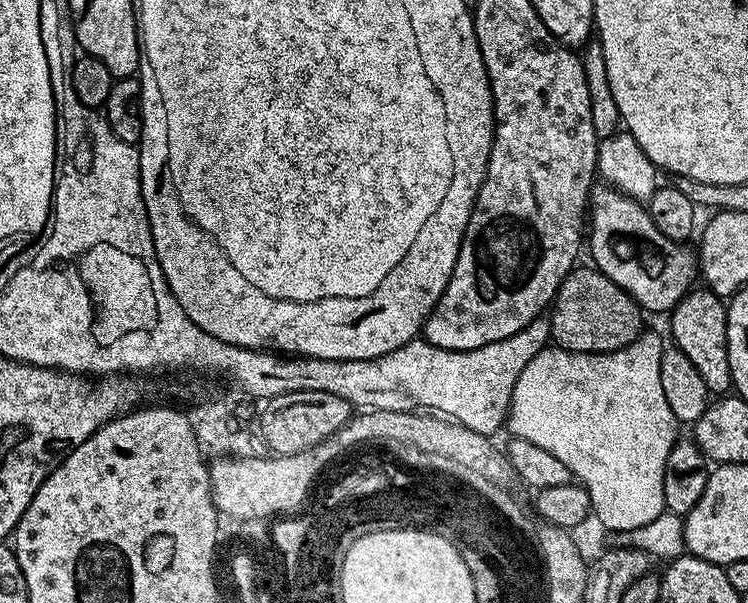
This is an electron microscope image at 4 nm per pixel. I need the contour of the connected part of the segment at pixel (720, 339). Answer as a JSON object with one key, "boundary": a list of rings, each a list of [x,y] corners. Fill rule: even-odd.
{"boundary":[[[700,286],[700,289],[698,288],[689,291],[688,295],[675,308],[671,309],[671,343],[675,347],[680,348],[682,354],[686,354],[686,358],[690,358],[690,362],[694,362],[694,366],[698,366],[698,374],[702,374],[709,393],[724,394],[732,388],[732,371],[728,365],[728,346],[726,343],[728,335],[728,310],[725,301],[721,297],[715,296],[714,293],[708,291],[707,287]]]}

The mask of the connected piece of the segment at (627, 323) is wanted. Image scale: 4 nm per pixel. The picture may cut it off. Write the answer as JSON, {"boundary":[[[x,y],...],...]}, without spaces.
{"boundary":[[[587,267],[573,268],[560,283],[550,308],[551,339],[569,352],[613,352],[634,343],[645,327],[640,305],[595,267]]]}

